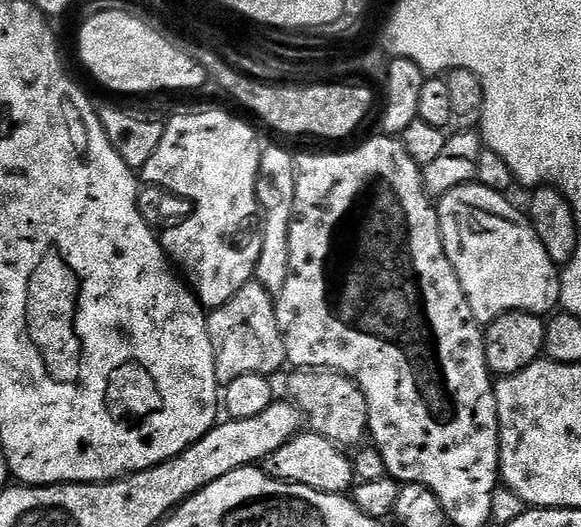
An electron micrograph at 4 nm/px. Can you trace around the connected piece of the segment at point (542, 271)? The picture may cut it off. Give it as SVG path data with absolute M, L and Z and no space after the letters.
M473 182L450 190L438 204L443 255L450 258L458 274L458 282L462 282L462 290L470 302L470 310L480 326L491 324L504 312L548 314L560 304L561 269L552 261L550 254L546 254L546 246L538 242L538 234L534 234L527 215L521 209L519 212L508 199L503 192L495 192Z

